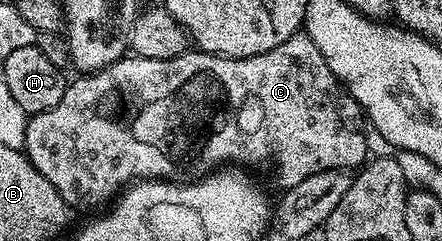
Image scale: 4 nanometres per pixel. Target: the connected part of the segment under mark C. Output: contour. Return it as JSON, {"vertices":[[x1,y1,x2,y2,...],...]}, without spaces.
{"vertices":[[299,31,284,39,284,43,280,43,280,47,272,47,272,51,264,51,251,57,217,57,214,53,201,51,187,51,172,59,144,59,127,55,108,68,98,70,97,73,78,75,75,78,75,81,71,80,67,84,64,95,60,103,56,103,56,107,43,113,35,113,27,120,24,146,26,158,32,163,32,167,36,167,36,171,40,171,40,175,44,175,44,179,48,179,48,183,52,183,52,187,56,187,56,191,60,191,60,195,75,210,94,209,102,204,105,206,111,199,117,198,123,189,139,181,190,183,229,165,234,167,254,165,261,157,274,157,274,173,278,176,283,190,296,187,298,183,310,175,316,175,317,172,329,169,354,171,368,161,366,147,368,125,364,120,363,111,346,86,336,75,332,75,324,55,320,55,320,47,312,43,312,39,305,31]]}

